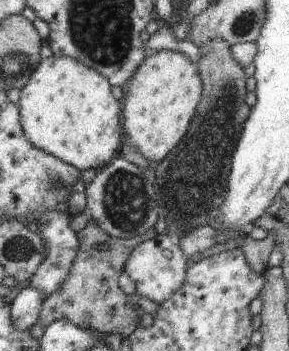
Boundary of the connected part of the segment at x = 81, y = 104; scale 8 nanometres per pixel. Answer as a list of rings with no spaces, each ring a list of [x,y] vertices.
[[[53,55],[41,60],[22,88],[17,103],[24,135],[37,149],[76,167],[80,172],[85,169],[100,170],[115,157],[115,153],[121,154],[125,149],[122,121],[119,120],[122,103],[113,96],[111,87],[105,76],[76,59]]]

